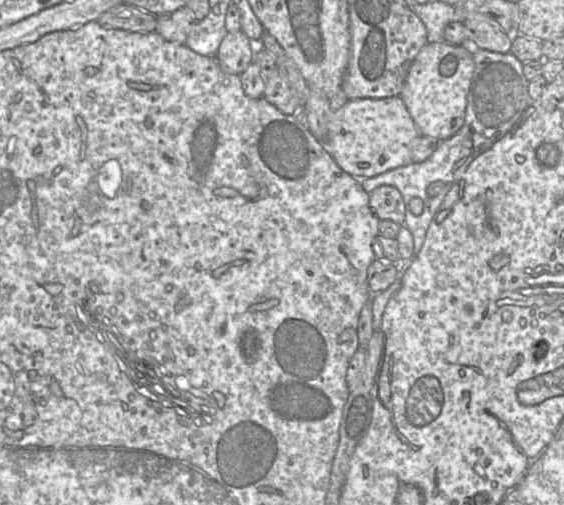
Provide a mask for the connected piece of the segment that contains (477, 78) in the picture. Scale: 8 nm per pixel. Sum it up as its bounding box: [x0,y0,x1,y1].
[360,39,534,255]

